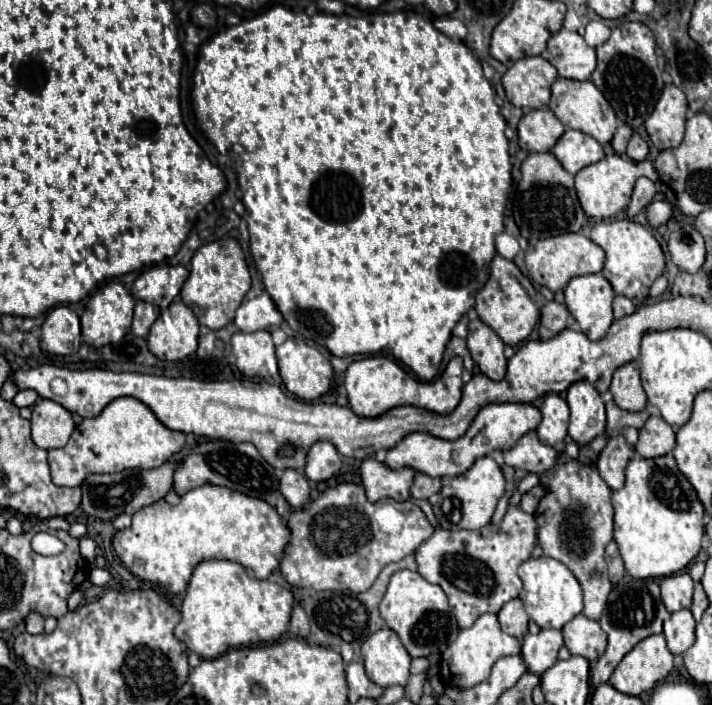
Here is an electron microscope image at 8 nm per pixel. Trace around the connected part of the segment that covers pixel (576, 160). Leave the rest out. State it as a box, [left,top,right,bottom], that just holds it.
[551,129,605,173]

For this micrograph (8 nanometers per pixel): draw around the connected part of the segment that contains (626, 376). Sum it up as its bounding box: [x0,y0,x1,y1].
[611,361,647,411]

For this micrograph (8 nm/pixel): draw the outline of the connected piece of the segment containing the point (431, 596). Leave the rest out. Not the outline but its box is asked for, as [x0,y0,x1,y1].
[379,569,459,657]

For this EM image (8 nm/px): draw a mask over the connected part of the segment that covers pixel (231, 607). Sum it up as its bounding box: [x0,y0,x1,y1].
[175,559,293,659]

